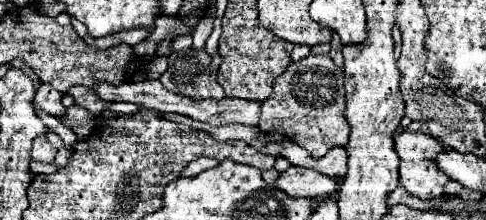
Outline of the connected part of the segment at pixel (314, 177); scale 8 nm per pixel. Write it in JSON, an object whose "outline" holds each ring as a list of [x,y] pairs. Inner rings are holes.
{"outline":[[[290,166],[276,180],[276,188],[290,196],[326,196],[340,188],[340,182],[332,176],[322,176],[312,168]]]}

